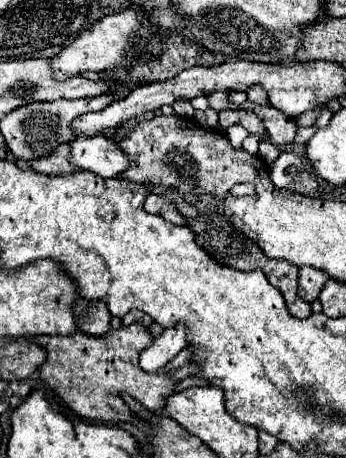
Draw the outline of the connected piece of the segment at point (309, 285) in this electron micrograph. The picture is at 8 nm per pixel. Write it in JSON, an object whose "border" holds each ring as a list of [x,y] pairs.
{"border":[[[302,267],[300,269],[300,279],[298,279],[298,297],[312,303],[318,299],[320,289],[328,281],[328,275],[324,271],[316,271],[312,267]]]}

